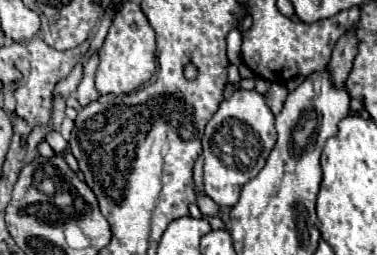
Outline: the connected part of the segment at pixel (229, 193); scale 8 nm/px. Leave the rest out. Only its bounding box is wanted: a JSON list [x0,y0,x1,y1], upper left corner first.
[203,90,275,206]

